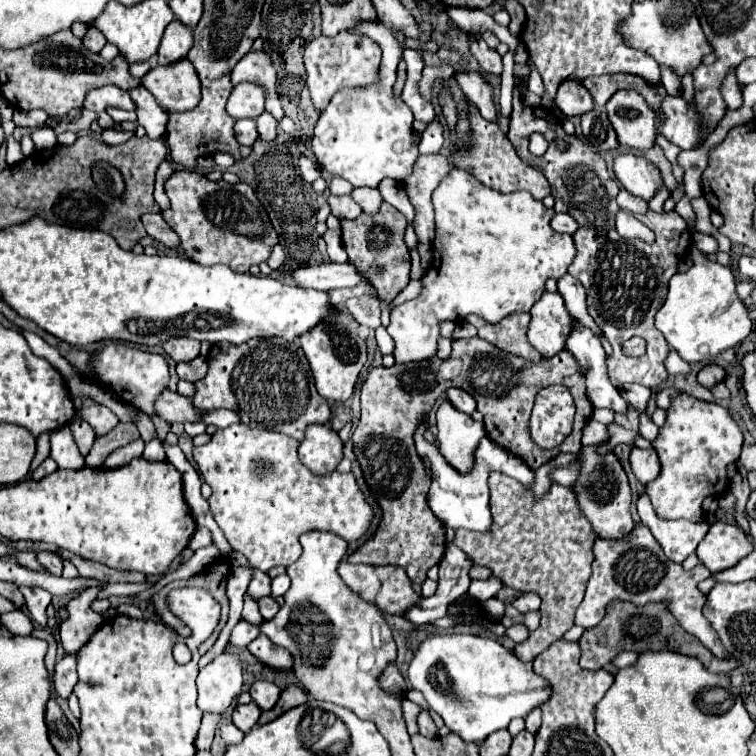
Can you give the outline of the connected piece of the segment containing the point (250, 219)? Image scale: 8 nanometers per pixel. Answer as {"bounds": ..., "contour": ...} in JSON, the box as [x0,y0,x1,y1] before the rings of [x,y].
{"bounds":[163,169,279,273],"contour":[[[183,169],[167,179],[165,193],[171,201],[171,209],[163,211],[163,217],[181,237],[185,255],[201,265],[223,263],[235,273],[247,273],[251,265],[267,261],[271,247],[279,241],[267,211],[247,183],[213,183],[197,171]]]}

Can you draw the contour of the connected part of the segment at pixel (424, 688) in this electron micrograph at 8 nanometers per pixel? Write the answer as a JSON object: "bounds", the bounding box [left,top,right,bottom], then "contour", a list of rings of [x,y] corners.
{"bounds":[409,635,553,743],"contour":[[[433,635],[421,641],[415,657],[409,665],[409,683],[421,691],[431,709],[435,709],[445,725],[467,743],[483,743],[487,735],[507,729],[511,719],[527,717],[535,707],[547,703],[553,695],[551,683],[533,671],[531,663],[523,663],[515,653],[503,647],[499,641],[479,635]]]}

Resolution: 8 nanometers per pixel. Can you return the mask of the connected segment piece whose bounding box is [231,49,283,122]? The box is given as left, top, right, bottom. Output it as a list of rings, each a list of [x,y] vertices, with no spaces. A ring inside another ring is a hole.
[[[253,51],[247,53],[231,71],[231,83],[237,85],[239,81],[251,81],[259,87],[265,89],[265,110],[279,122],[283,118],[283,109],[281,101],[275,89],[277,83],[277,73],[271,65],[271,57],[265,51]]]

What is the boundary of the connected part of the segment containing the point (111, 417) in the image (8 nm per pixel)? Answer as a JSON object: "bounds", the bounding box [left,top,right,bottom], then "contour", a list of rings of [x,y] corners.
{"bounds":[81,403,119,437],"contour":[[[99,403],[89,405],[89,407],[81,407],[81,415],[93,427],[97,437],[109,433],[119,423],[117,415],[111,409],[107,409],[105,405],[99,405]]]}

